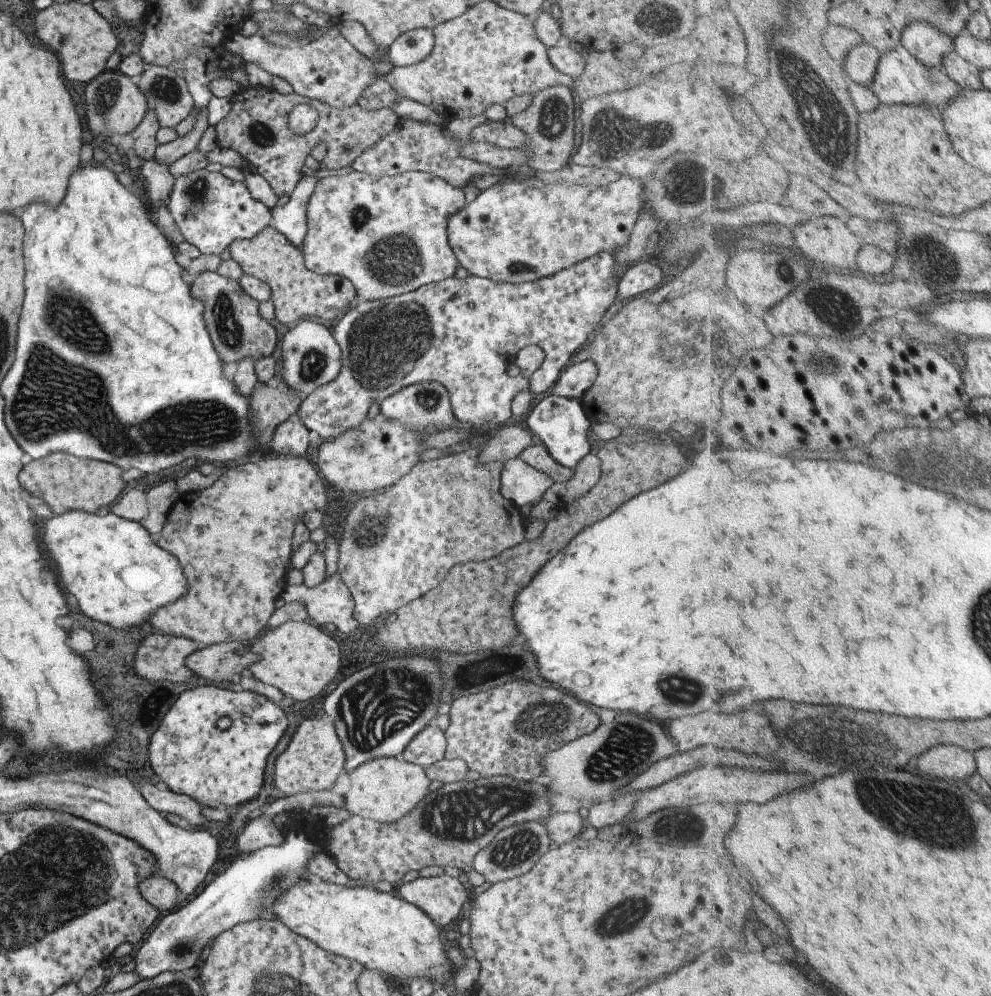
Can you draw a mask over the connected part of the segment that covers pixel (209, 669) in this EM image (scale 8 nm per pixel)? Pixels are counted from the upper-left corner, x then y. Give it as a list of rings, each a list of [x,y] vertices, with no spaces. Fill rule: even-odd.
[[[229,641],[197,648],[185,658],[185,666],[209,682],[225,682],[235,680],[258,660],[258,654],[251,652],[249,643]]]

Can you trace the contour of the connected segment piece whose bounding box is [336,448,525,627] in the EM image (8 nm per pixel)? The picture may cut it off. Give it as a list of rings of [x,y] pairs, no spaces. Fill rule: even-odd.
[[[466,449],[458,454],[445,455],[438,459],[430,459],[423,462],[417,462],[415,467],[409,474],[405,474],[401,479],[397,480],[395,484],[390,486],[381,492],[381,494],[375,494],[373,496],[364,497],[360,494],[353,508],[351,508],[346,516],[345,525],[341,532],[340,541],[338,543],[338,557],[336,562],[336,573],[343,581],[343,584],[347,587],[351,598],[353,598],[354,607],[352,610],[353,618],[362,625],[367,625],[369,622],[375,621],[377,617],[388,617],[392,615],[399,607],[407,604],[411,599],[417,598],[422,594],[425,594],[428,590],[435,588],[445,575],[449,572],[449,569],[455,565],[462,565],[468,562],[481,561],[484,558],[491,558],[497,556],[505,549],[520,545],[523,542],[523,532],[525,527],[522,526],[521,514],[518,508],[508,500],[505,500],[498,491],[499,474],[501,470],[502,462],[499,461],[481,464],[476,460],[477,449]]]

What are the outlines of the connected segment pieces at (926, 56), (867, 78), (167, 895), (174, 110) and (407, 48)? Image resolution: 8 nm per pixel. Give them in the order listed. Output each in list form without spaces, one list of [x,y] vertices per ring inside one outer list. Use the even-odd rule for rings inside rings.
[[[916,21],[911,23],[905,30],[902,39],[902,45],[910,53],[915,54],[916,60],[931,69],[939,69],[944,66],[944,56],[948,52],[955,50],[955,38],[950,37],[937,26],[926,21]]]
[[[867,42],[853,47],[843,62],[843,68],[850,80],[869,87],[878,71],[881,52]]]
[[[157,874],[143,879],[138,883],[138,889],[141,896],[160,912],[167,912],[167,910],[175,908],[182,899],[180,888]]]
[[[148,65],[131,82],[144,94],[160,128],[175,128],[194,110],[182,74],[171,68]]]
[[[421,27],[402,32],[388,46],[388,60],[404,67],[421,62],[432,49],[432,29]]]

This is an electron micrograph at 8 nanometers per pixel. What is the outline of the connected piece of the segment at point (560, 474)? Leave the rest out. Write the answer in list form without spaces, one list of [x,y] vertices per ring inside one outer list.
[[[531,443],[518,454],[518,457],[532,469],[548,476],[555,485],[566,483],[574,473],[573,470],[563,468],[560,464],[557,464],[551,456],[549,456],[543,443]]]

